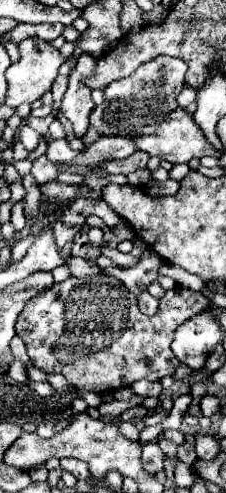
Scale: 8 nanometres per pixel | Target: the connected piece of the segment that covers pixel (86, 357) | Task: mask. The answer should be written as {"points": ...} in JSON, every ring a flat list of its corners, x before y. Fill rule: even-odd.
{"points":[[148,248,134,268,102,270,112,278,68,278,30,298,18,316,16,334,24,340,32,364,46,374,62,374,74,388,96,394,110,394,142,378,160,380,174,374,180,364,170,350,174,330,206,310,210,300,200,292,176,286,160,298,154,316,144,316,136,306,136,296,158,278,160,264,158,254]]}

